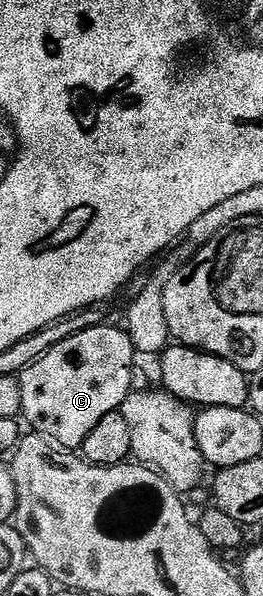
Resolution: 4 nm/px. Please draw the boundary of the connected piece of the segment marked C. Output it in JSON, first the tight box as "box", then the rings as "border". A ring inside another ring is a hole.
{"box":[19,324,135,452],"border":[[[102,324],[95,328],[87,328],[63,340],[63,344],[55,344],[51,352],[35,360],[19,376],[23,388],[21,412],[24,421],[26,423],[29,421],[33,425],[30,427],[36,433],[46,434],[49,441],[56,442],[58,446],[70,452],[80,451],[87,436],[91,436],[91,432],[95,429],[95,424],[99,424],[103,416],[120,410],[132,391],[131,370],[135,365],[135,351],[129,339],[128,329],[118,326]]]}

